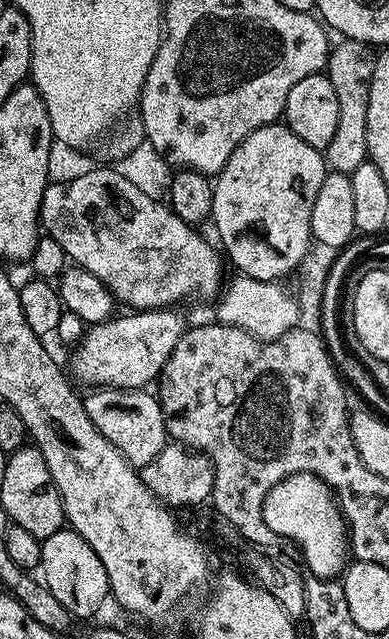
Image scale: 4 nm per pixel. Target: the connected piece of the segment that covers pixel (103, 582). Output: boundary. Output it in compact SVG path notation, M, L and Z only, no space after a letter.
M63 527L42 540L41 571L45 586L75 618L86 619L96 614L105 599L109 598L110 582L104 570L104 563L96 556L96 551L88 545L88 541L71 527Z

